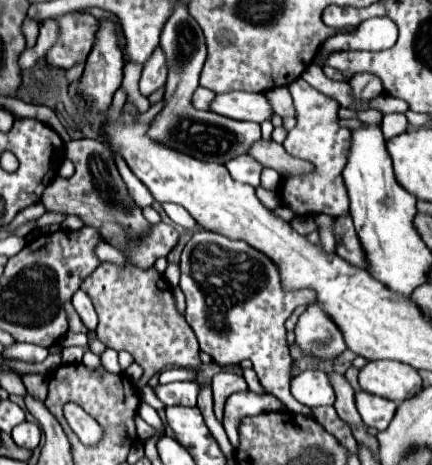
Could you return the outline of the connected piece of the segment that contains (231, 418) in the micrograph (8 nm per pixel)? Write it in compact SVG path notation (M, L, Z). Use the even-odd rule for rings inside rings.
M241 391L233 393L225 401L225 417L223 417L223 427L227 431L227 437L235 449L239 446L239 435L237 427L243 417L249 415L259 415L265 411L281 411L285 405L279 399L273 399L273 395L257 395L253 391Z

